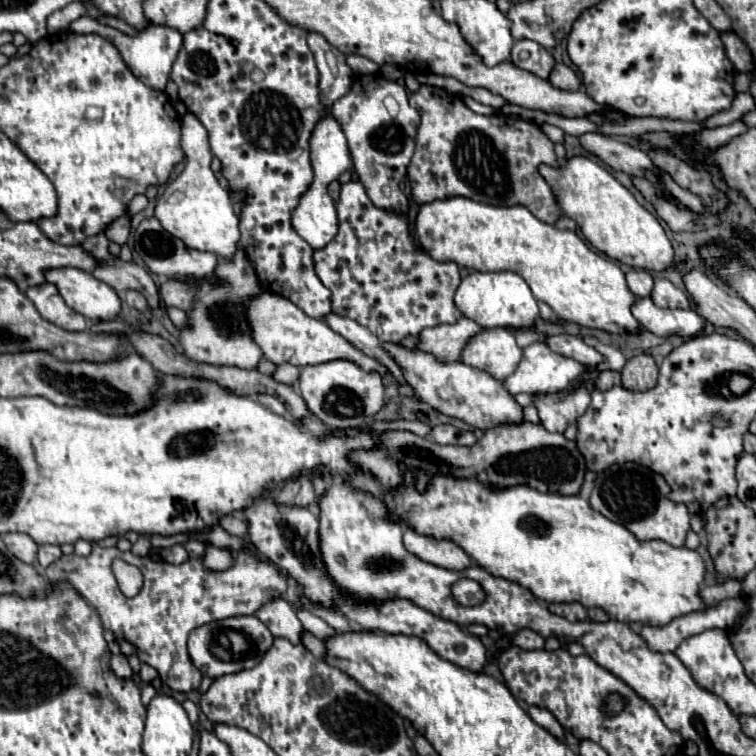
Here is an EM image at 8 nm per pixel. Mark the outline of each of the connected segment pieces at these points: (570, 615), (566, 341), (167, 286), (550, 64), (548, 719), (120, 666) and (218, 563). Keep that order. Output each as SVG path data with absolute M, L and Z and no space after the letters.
M556 602L556 604L550 604L548 608L550 608L550 612L558 614L558 616L564 616L570 622L586 620L586 608L578 602Z
M554 334L554 336L546 336L544 340L548 344L548 348L552 352L558 352L560 356L578 360L584 366L596 366L604 360L604 356L594 350L592 346L584 344L584 340L580 336L572 336L572 334Z
M166 280L160 286L160 296L164 300L164 304L170 308L180 308L180 310L190 310L192 308L192 300L194 300L194 288L180 282L180 280Z
M518 40L518 42L514 42L510 60L518 68L534 72L536 76L542 76L542 78L548 78L552 68L556 66L554 56L546 48L542 48L538 42L532 42L532 40Z
M528 706L528 714L530 714L530 718L536 722L536 724L540 724L540 726L544 726L546 730L550 730L556 738L564 738L564 728L560 726L560 722L546 710L546 708L540 708L540 706Z
M124 654L112 656L110 666L112 666L112 670L114 670L114 674L116 674L118 678L132 678L132 668L130 668L130 664L128 664L128 660L126 660Z
M208 546L206 554L204 554L204 566L208 570L226 570L232 566L232 554L226 552L224 548L216 548L216 546Z

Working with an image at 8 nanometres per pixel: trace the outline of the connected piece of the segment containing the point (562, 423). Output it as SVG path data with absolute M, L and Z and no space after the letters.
M586 368L582 372L584 382L572 392L552 392L546 396L536 396L534 406L540 416L540 424L548 432L564 432L568 424L574 424L590 406L590 394L594 392L594 384L598 378L598 370Z

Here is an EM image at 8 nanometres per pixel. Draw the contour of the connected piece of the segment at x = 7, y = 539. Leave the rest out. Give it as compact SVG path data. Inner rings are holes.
M10 532L10 534L2 534L2 540L6 544L6 548L10 548L10 552L26 562L26 564L34 564L36 560L36 552L38 552L38 544L28 536L28 534L22 534L22 532Z

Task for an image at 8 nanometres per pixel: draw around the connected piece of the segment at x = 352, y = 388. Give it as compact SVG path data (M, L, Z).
M332 360L302 368L302 398L316 418L332 428L360 428L384 406L384 382L378 372L364 370L350 360Z

